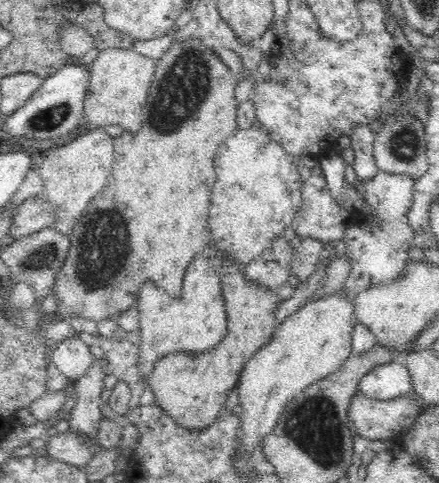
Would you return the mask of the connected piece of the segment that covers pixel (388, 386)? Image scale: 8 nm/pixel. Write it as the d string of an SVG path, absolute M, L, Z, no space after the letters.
M400 354L392 361L376 366L360 381L358 392L376 400L402 397L413 390L406 355Z

